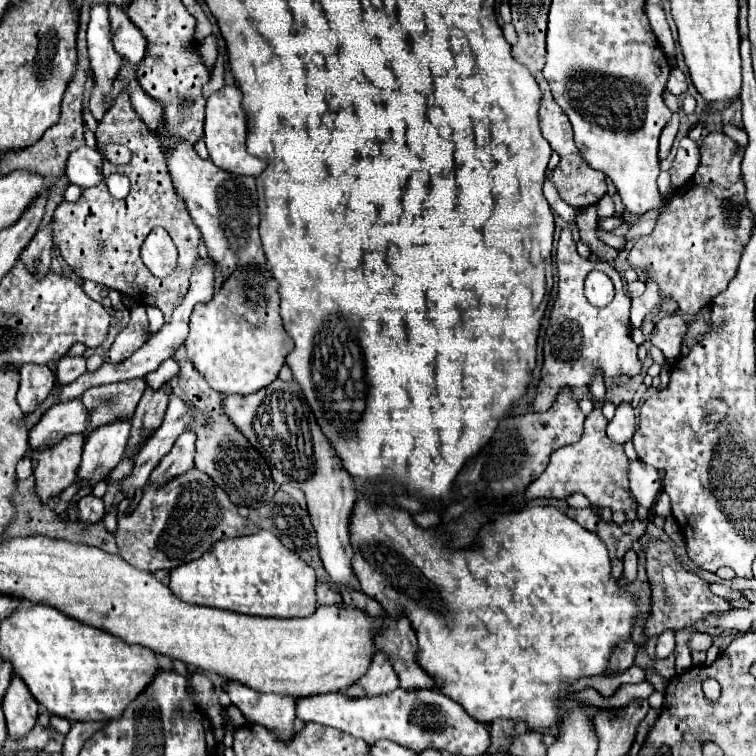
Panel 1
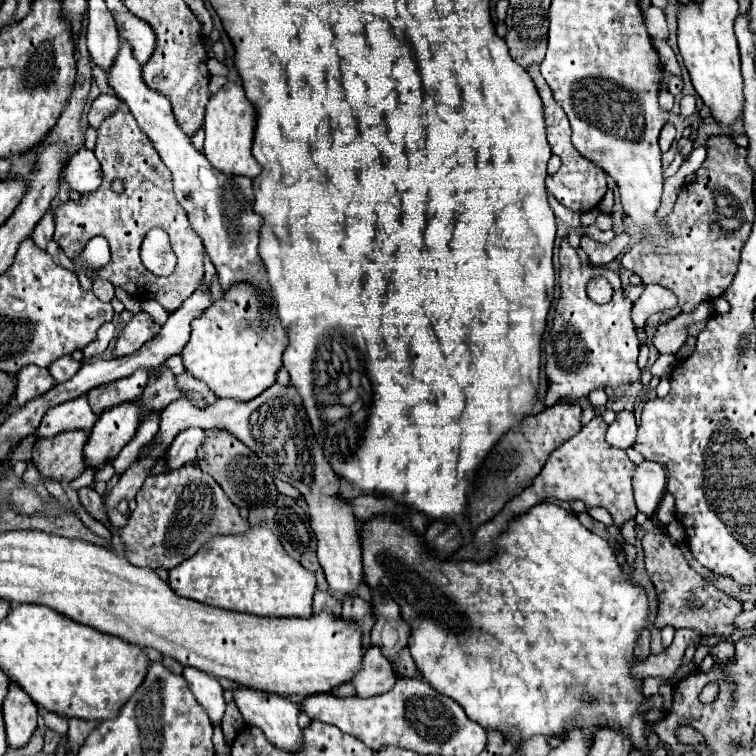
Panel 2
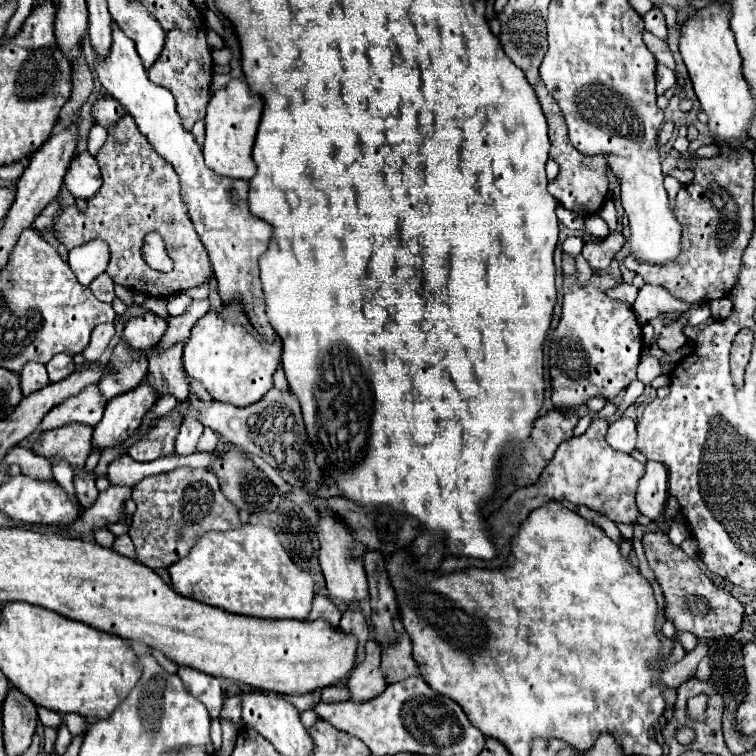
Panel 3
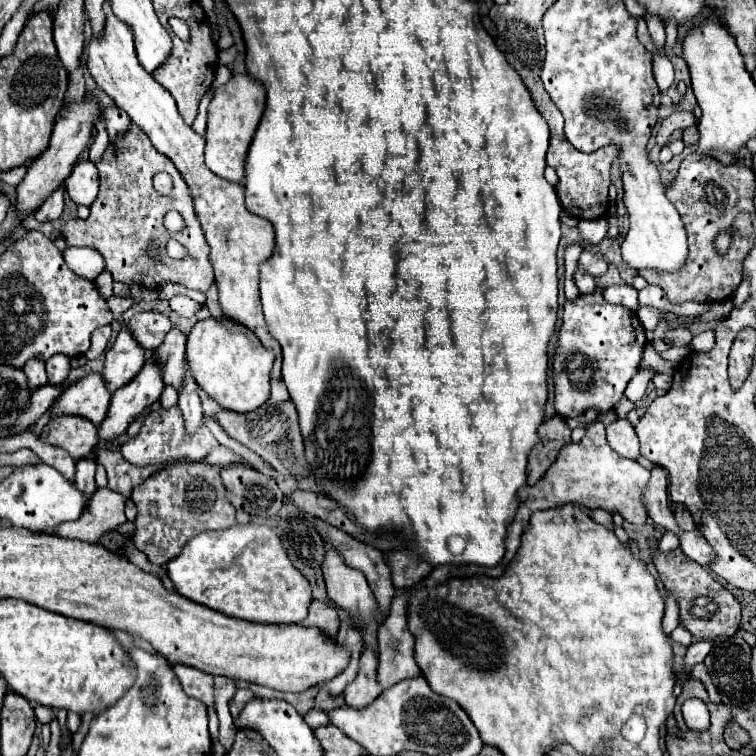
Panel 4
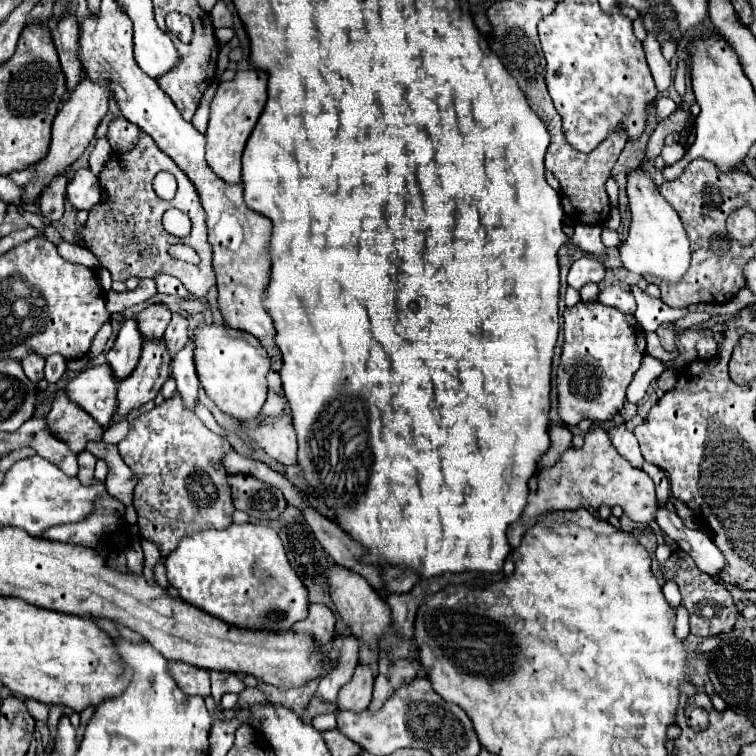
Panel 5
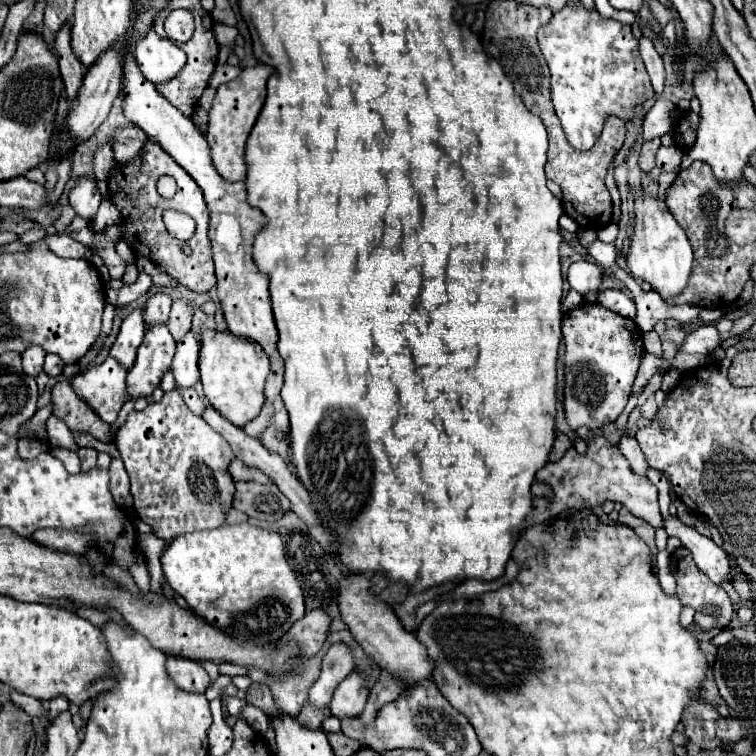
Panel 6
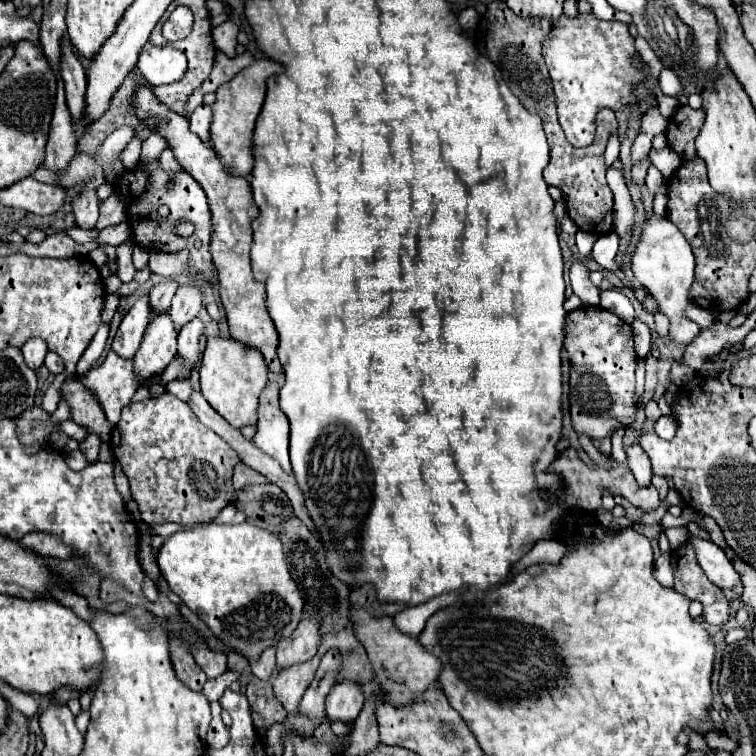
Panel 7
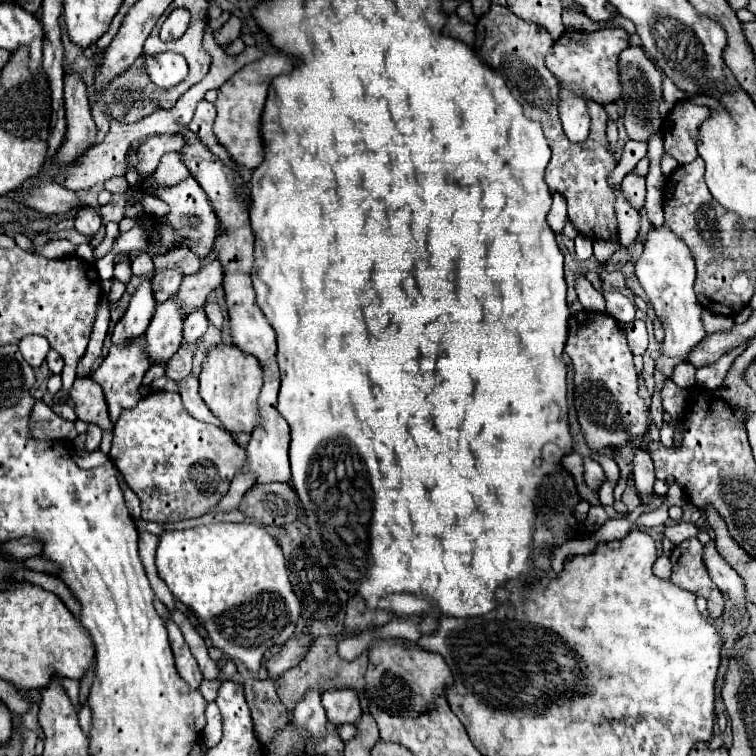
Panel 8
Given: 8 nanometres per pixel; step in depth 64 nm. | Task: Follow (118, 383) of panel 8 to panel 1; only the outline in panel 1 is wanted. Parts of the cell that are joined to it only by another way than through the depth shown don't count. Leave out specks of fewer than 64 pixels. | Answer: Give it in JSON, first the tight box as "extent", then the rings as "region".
{"extent":[30,400,90,448],"region":[[[68,400],[54,404],[42,416],[42,420],[30,430],[30,446],[44,448],[46,444],[56,444],[68,434],[86,432],[90,424],[90,412],[84,408],[82,400]]]}

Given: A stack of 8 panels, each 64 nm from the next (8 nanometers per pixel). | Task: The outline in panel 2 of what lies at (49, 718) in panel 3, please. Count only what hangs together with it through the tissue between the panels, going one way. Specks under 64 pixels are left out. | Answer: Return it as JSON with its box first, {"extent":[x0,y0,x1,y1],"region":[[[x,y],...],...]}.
{"extent":[40,710,68,734],"region":[[[40,710],[40,714],[42,714],[42,718],[44,718],[44,722],[46,722],[46,726],[48,726],[50,730],[54,730],[54,732],[58,732],[58,734],[66,734],[66,730],[68,730],[68,720],[66,720],[64,716],[56,716],[56,714],[46,712],[46,710]]]}

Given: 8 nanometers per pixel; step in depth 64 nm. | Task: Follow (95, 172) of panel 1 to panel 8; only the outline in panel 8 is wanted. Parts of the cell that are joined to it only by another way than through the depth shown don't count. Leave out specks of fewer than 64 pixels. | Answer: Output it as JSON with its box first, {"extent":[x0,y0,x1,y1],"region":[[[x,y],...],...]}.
{"extent":[76,206,102,236],"region":[[[86,206],[84,210],[78,210],[76,214],[76,230],[84,236],[94,236],[102,226],[102,218],[98,216],[96,210]]]}

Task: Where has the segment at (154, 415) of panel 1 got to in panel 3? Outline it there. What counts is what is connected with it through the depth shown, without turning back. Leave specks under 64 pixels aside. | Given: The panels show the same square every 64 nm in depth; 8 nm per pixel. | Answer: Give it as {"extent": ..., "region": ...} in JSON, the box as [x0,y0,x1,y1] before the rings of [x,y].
{"extent":[148,344,190,402],"region":[[[172,344],[170,348],[152,352],[148,356],[150,382],[158,390],[158,396],[172,394],[180,402],[186,400],[190,394],[188,376],[182,364],[182,350],[184,350],[184,344]]]}

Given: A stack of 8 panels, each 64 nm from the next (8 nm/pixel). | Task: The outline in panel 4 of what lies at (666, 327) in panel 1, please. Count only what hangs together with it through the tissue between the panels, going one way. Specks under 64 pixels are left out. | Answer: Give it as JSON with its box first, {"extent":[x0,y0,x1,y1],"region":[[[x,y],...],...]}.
{"extent":[666,328,692,346],"region":[[[674,328],[666,334],[666,342],[672,346],[690,346],[692,342],[692,332],[688,328]]]}

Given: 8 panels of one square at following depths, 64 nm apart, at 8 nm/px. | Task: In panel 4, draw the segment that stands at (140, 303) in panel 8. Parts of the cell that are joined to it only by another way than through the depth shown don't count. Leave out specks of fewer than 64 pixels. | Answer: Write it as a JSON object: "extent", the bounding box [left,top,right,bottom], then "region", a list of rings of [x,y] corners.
{"extent":[102,326,146,392],"region":[[[124,326],[120,330],[114,346],[106,352],[106,366],[104,366],[102,376],[108,384],[108,388],[114,392],[116,388],[128,384],[128,380],[134,378],[136,372],[140,372],[144,358],[146,358],[146,354],[144,354],[142,346],[136,342],[130,328]]]}

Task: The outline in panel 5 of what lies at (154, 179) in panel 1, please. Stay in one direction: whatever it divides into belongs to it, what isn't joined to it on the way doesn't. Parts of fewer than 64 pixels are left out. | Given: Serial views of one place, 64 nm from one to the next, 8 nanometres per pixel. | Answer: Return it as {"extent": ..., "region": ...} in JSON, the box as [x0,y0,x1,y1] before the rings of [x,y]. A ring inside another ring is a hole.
{"extent":[82,132,216,298],"region":[[[142,132],[140,142],[130,152],[112,154],[112,158],[108,160],[108,164],[100,174],[100,184],[108,196],[90,212],[88,222],[82,228],[82,240],[84,246],[96,254],[100,266],[110,270],[112,280],[124,282],[130,276],[154,278],[156,274],[164,272],[176,276],[190,294],[198,298],[206,296],[206,292],[216,284],[216,276],[212,268],[212,248],[206,240],[206,212],[202,212],[202,204],[198,200],[198,192],[194,184],[186,180],[186,174],[176,166],[175,162],[157,147],[150,136]],[[161,171],[174,174],[178,182],[178,194],[170,202],[158,198],[152,188],[154,176]],[[168,208],[178,208],[192,218],[192,232],[188,238],[178,240],[176,236],[170,236],[162,228],[162,214]],[[178,242],[192,246],[198,252],[200,262],[190,264],[172,258],[168,254],[168,248]]]}

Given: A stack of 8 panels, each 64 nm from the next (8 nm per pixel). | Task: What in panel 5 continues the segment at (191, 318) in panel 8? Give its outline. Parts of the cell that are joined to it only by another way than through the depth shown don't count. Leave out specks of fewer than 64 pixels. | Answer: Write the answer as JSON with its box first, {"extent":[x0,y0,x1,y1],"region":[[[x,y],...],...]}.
{"extent":[172,340,198,410],"region":[[[192,340],[186,342],[186,346],[174,356],[172,360],[172,376],[178,384],[178,392],[184,398],[184,404],[188,410],[192,410],[196,396],[198,396],[198,376],[196,376],[196,368],[194,368],[194,344]]]}

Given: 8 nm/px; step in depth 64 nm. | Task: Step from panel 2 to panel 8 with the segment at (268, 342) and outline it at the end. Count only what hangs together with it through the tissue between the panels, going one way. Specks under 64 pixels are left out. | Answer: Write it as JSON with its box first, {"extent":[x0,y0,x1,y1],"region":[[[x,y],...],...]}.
{"extent":[200,344,262,434],"region":[[[218,344],[208,352],[206,362],[202,364],[200,372],[200,396],[218,416],[222,426],[230,434],[240,432],[252,432],[260,426],[260,414],[258,414],[258,394],[262,388],[262,370],[254,356],[238,350],[236,346],[224,346]]]}

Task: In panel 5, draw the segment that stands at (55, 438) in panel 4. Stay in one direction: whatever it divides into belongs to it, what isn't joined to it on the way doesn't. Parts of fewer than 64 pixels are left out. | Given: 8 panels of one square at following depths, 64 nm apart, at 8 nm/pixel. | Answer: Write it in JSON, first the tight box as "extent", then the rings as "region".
{"extent":[48,388,104,452],"region":[[[66,388],[54,392],[52,410],[48,412],[48,428],[50,432],[58,432],[72,452],[82,452],[88,440],[102,440],[104,428],[78,404],[74,404]]]}

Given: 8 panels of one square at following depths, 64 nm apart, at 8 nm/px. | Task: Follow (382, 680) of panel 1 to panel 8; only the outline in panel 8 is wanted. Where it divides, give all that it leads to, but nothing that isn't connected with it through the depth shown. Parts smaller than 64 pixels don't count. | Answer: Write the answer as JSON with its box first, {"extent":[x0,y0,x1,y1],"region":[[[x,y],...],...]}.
{"extent":[322,690,362,726],"region":[[[326,690],[322,694],[322,706],[326,710],[328,722],[334,726],[356,724],[362,716],[360,700],[352,690]]]}

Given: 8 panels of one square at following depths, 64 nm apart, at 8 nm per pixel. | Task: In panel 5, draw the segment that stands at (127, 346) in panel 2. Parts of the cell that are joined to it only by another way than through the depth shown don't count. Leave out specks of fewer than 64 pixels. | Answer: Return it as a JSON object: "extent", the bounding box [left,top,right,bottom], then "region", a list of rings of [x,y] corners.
{"extent":[136,302,170,338],"region":[[[156,302],[136,314],[136,320],[144,338],[160,338],[170,322],[170,310],[164,304]]]}

